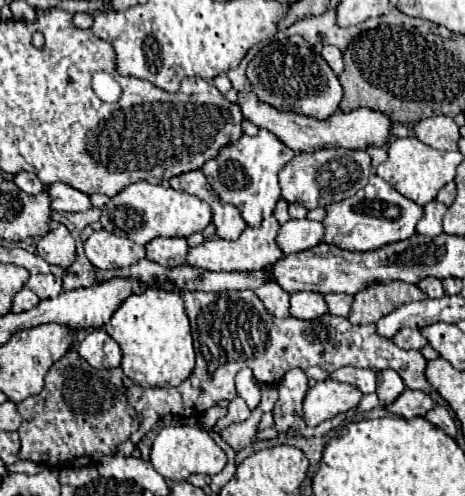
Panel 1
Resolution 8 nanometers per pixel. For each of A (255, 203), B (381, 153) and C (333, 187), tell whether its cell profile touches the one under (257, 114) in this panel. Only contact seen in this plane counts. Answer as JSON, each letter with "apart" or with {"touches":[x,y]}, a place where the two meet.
{"A":{"touches":[278,138]},"B":{"touches":[376,145]},"C":{"touches":[331,147]}}

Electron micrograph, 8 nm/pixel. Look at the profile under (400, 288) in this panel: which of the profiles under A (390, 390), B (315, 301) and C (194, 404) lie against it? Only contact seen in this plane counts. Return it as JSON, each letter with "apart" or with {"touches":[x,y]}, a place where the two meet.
{"A":"apart","B":"apart","C":{"touches":[358,324]}}

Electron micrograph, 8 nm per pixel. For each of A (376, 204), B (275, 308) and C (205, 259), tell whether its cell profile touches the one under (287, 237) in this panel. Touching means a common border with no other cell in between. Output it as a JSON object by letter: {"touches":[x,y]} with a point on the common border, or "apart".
{"A":{"touches":[324,230]},"B":"apart","C":{"touches":[277,243]}}

